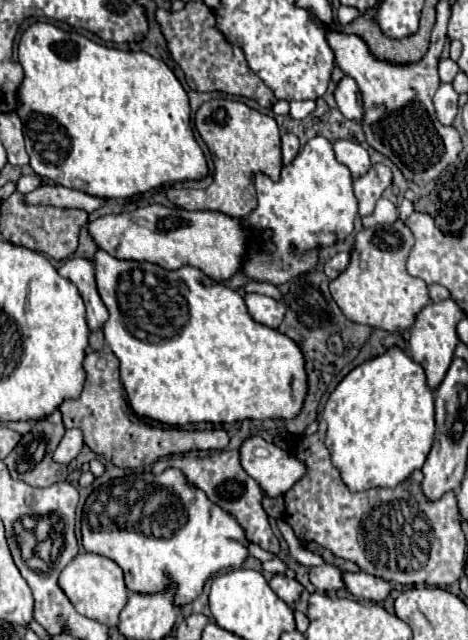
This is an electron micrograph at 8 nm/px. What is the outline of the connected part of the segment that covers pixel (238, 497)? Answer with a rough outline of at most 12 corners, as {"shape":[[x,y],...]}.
{"shape":[[239,450],[169,456],[187,482],[243,526],[247,540],[279,554],[263,492]]}

